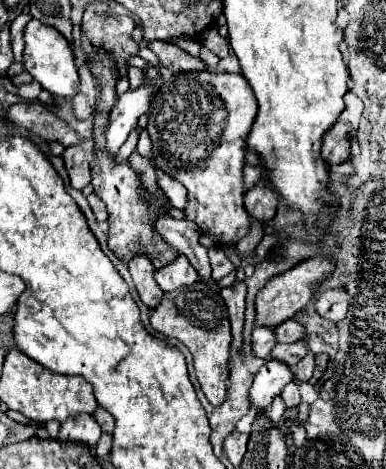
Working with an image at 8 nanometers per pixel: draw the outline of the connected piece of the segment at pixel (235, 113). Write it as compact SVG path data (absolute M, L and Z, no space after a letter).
M181 73L165 81L153 95L153 109L149 115L147 131L153 139L155 163L161 171L181 181L189 193L185 219L195 221L201 233L211 235L219 245L237 243L247 235L251 217L243 207L243 163L245 163L245 137L257 115L255 95L247 87L243 75L233 73Z

